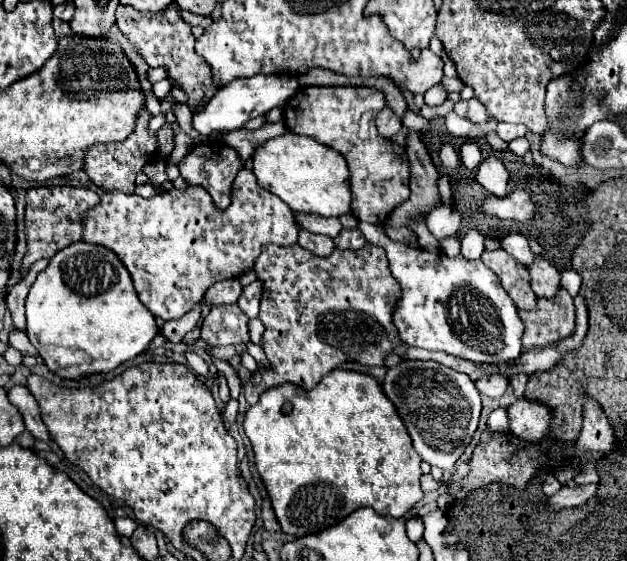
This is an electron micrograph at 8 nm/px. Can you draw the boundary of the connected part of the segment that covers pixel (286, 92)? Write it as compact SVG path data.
M257 74L253 78L237 78L229 82L225 88L219 88L219 92L211 98L211 102L199 114L193 114L191 126L199 134L211 134L213 130L221 130L221 132L237 130L247 120L263 116L271 108L281 106L287 98L291 98L297 92L297 88L299 88L297 76L289 76L289 74L267 74L267 76Z

